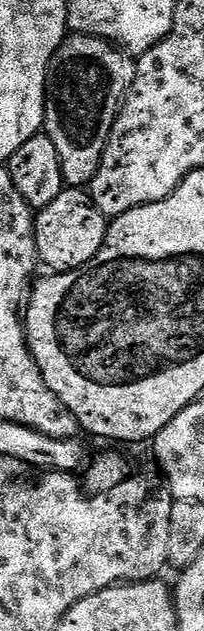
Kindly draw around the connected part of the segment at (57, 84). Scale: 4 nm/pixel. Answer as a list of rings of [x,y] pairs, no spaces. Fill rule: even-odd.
[[[83,33],[68,36],[51,60],[45,132],[61,159],[64,186],[87,187],[101,167],[109,135],[135,78],[135,61],[124,50]]]

